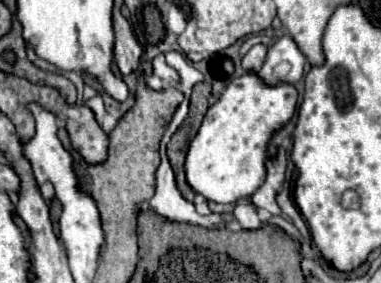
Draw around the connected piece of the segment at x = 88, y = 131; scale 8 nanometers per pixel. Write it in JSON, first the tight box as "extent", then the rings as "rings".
{"extent":[53,102,107,164],"rings":[[[59,102],[53,106],[53,110],[61,118],[65,118],[65,128],[71,136],[71,144],[87,162],[97,164],[107,158],[107,134],[97,124],[91,108],[87,108],[85,104],[69,106],[67,102]]]}

